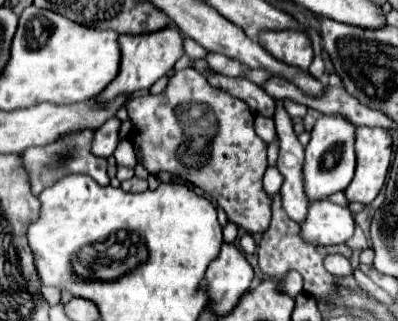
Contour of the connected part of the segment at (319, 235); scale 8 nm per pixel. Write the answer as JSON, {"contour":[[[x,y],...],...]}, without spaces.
{"contour":[[[330,200],[312,202],[306,220],[300,222],[300,238],[314,246],[334,246],[354,234],[354,218],[348,208]]]}

